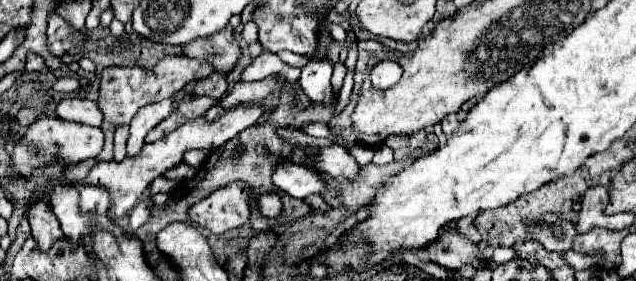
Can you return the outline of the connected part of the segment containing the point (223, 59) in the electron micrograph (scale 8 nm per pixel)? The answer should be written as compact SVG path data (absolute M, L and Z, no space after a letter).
M227 24L221 32L197 38L183 46L183 56L201 58L209 62L217 72L231 72L241 56L241 46L235 38L231 24Z

